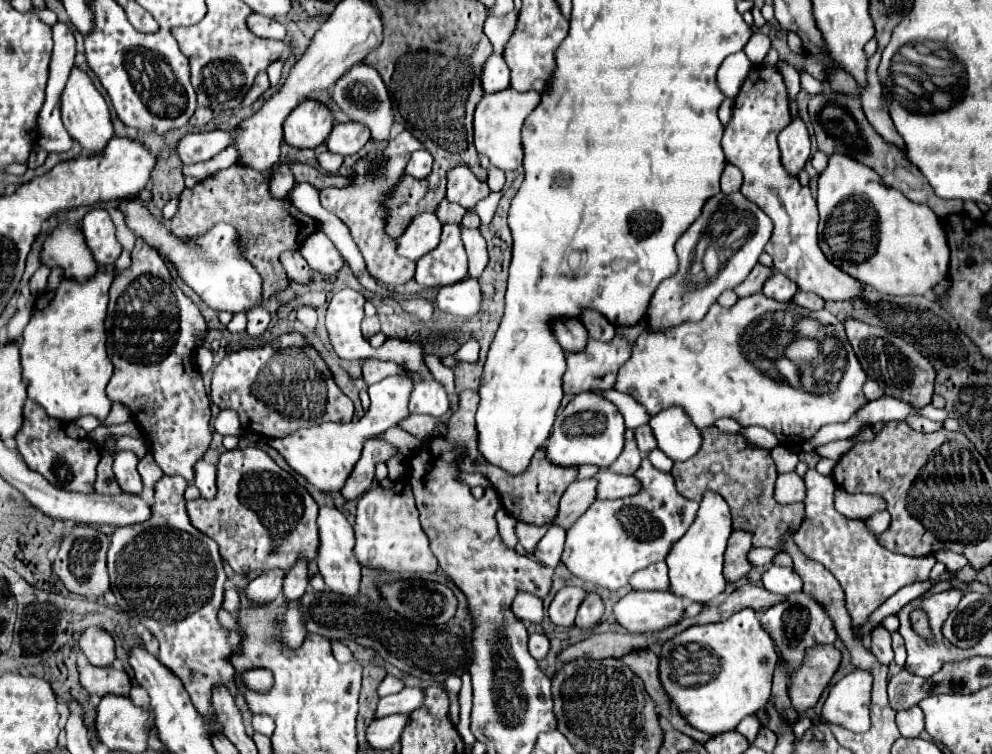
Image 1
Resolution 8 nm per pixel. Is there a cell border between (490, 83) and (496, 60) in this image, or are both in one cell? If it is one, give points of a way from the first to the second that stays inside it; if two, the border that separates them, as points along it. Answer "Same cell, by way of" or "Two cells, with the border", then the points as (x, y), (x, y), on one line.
Same cell, by way of (493, 72)

